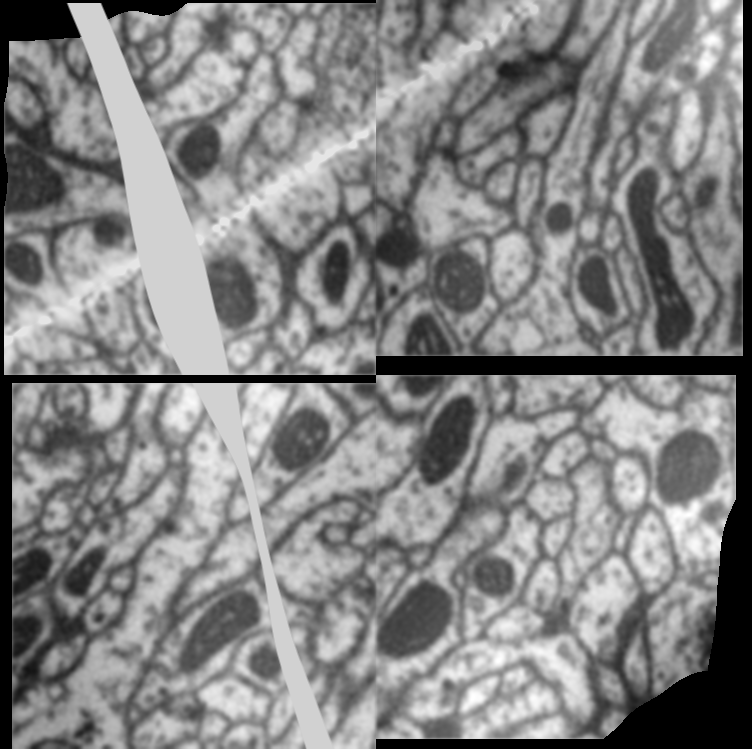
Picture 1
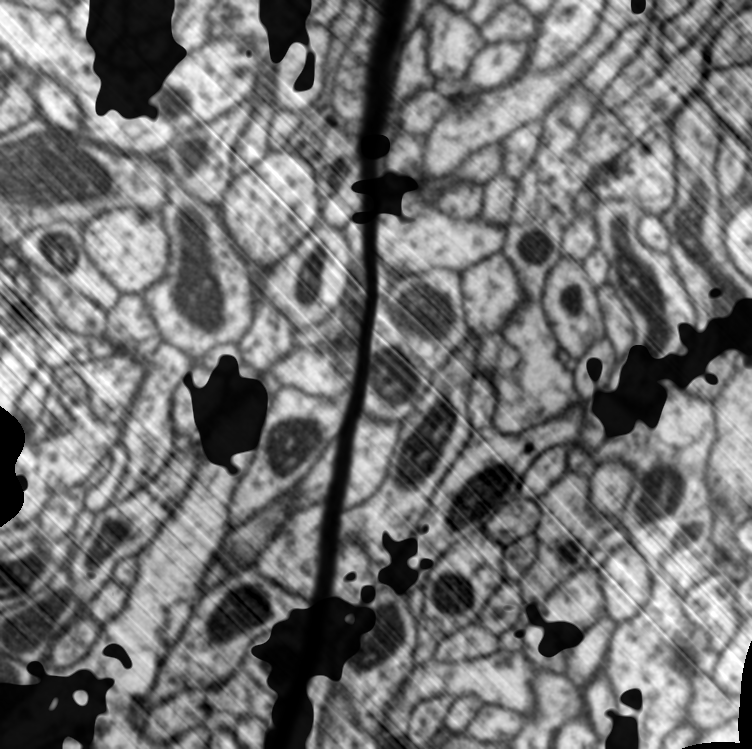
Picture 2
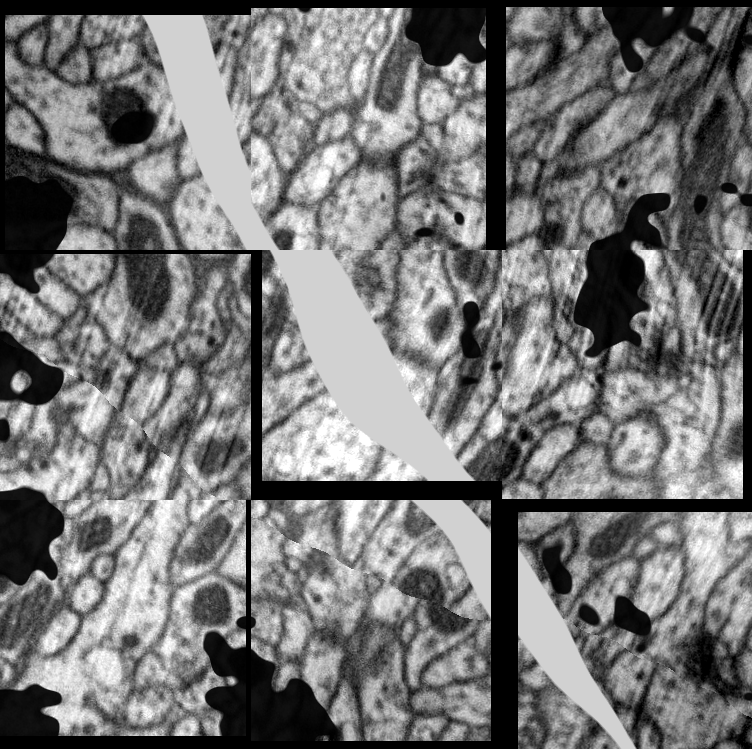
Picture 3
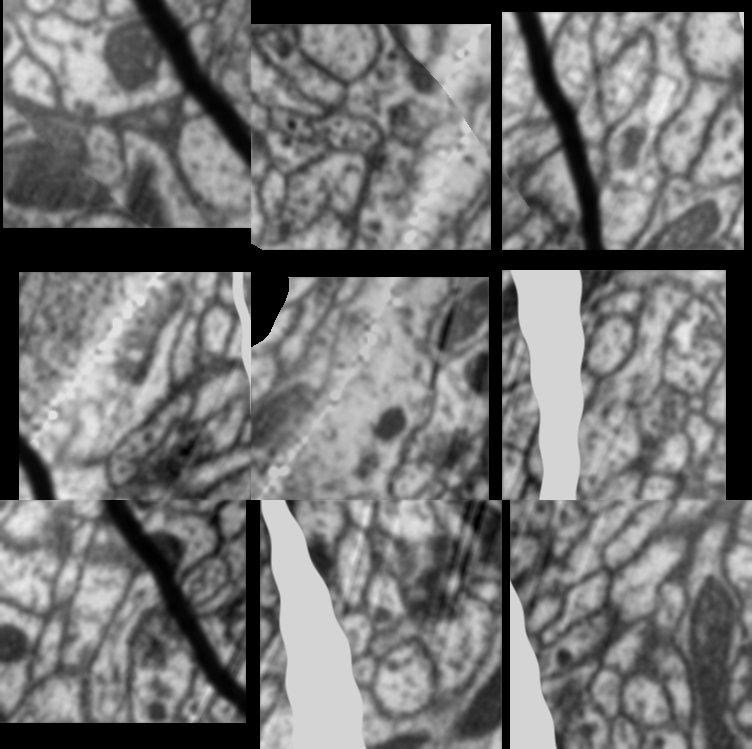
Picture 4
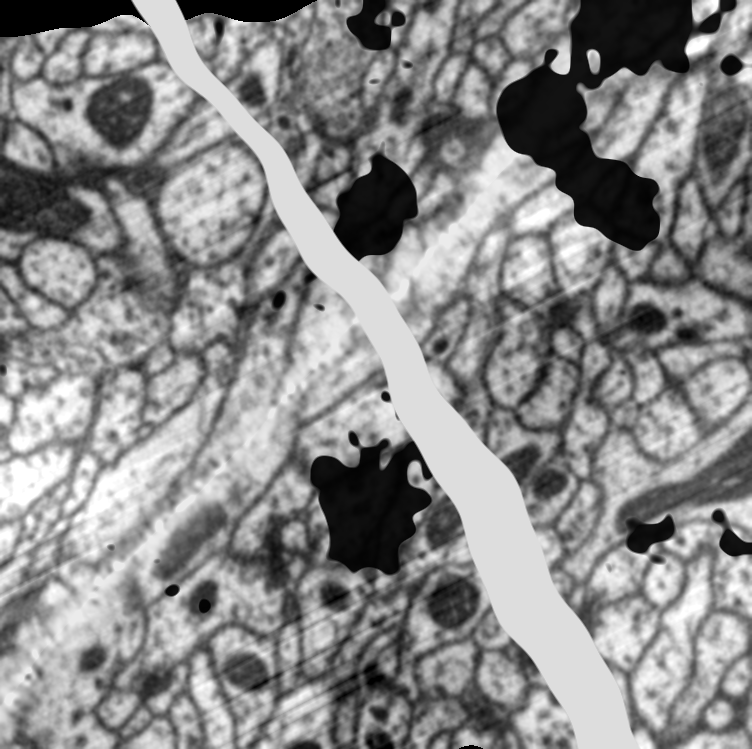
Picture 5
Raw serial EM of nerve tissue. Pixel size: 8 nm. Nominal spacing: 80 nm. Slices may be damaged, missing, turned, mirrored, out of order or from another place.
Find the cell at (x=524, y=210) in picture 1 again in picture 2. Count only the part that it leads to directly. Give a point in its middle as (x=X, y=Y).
(x=499, y=194)

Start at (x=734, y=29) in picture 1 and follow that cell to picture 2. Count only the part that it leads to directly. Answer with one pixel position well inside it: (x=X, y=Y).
(x=734, y=45)

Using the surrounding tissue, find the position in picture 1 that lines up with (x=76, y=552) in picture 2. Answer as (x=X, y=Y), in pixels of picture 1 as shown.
(x=71, y=556)

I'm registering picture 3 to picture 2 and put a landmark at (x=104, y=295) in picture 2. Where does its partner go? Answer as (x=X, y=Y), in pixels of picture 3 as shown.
(x=63, y=298)

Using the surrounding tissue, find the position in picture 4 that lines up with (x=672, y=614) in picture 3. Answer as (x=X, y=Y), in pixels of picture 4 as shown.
(x=632, y=365)

